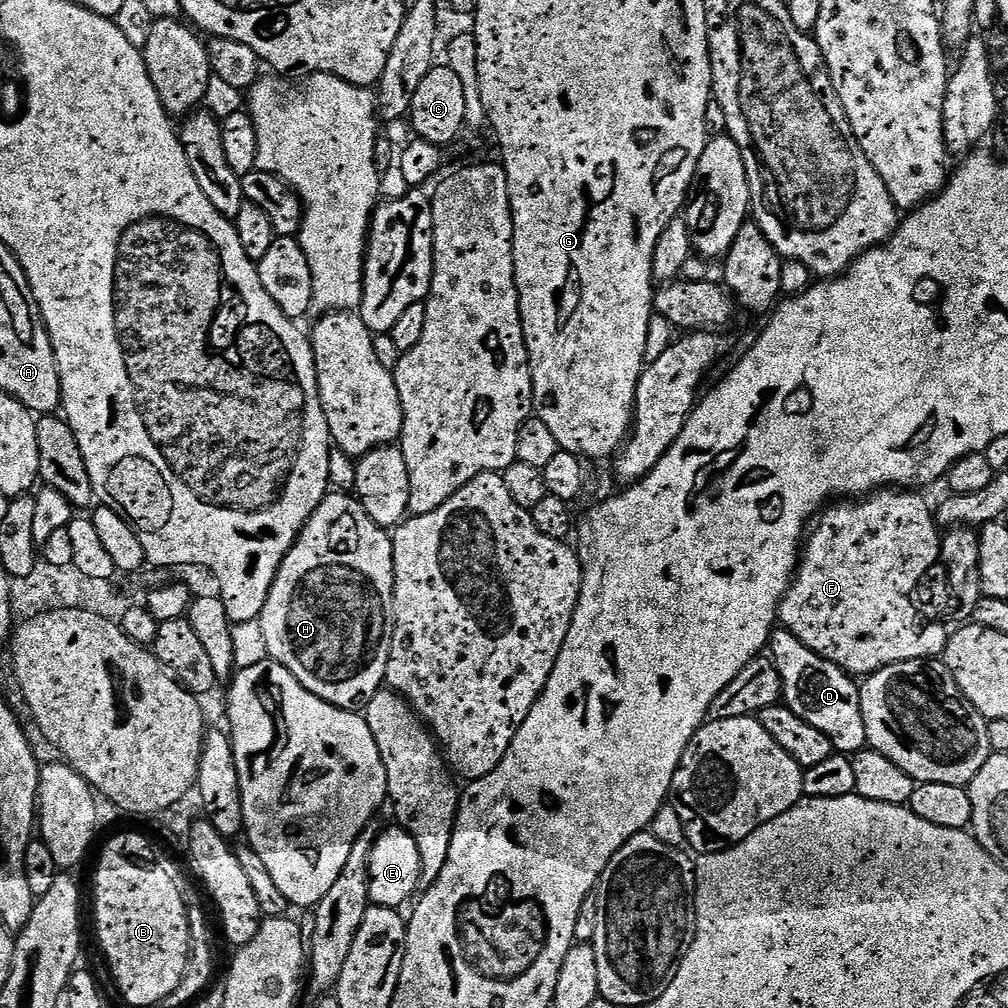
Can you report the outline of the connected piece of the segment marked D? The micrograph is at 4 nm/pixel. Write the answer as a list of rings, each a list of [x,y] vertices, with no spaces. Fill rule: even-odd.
[[[783,626],[773,631],[770,644],[770,652],[773,652],[771,655],[778,661],[780,675],[785,681],[792,680],[795,676],[800,680],[808,680],[800,692],[798,705],[804,720],[810,722],[814,730],[822,730],[822,734],[830,738],[837,753],[855,754],[865,751],[868,748],[868,735],[860,701],[861,685],[834,662],[814,654],[814,650],[807,648],[795,634]]]

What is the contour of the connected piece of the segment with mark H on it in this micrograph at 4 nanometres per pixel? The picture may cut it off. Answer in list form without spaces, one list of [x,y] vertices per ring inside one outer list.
[[[333,491],[324,497],[324,501],[317,506],[314,514],[304,523],[299,540],[286,554],[284,561],[281,562],[276,581],[273,582],[270,594],[264,603],[259,622],[268,647],[268,655],[282,666],[286,666],[286,670],[290,670],[290,674],[294,674],[294,678],[298,678],[298,682],[302,682],[302,686],[306,690],[310,690],[327,704],[333,704],[335,708],[359,709],[359,704],[360,707],[367,705],[368,701],[374,698],[374,694],[385,687],[388,678],[388,663],[390,662],[394,627],[394,616],[390,611],[393,594],[394,554],[392,553],[391,535],[375,524],[374,518],[367,513],[355,495],[349,494],[347,491]]]

